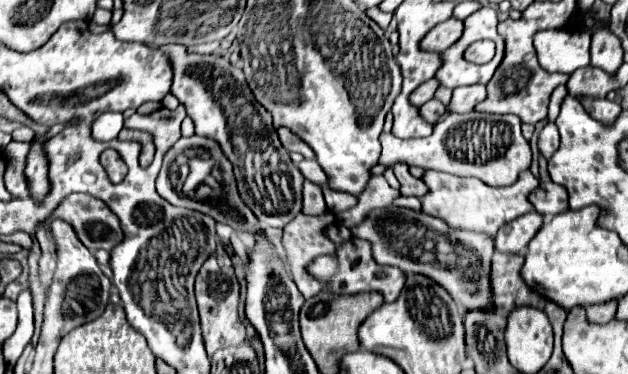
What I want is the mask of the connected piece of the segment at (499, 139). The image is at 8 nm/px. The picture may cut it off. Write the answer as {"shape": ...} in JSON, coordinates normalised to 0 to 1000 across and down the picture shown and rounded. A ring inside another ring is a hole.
{"shape":[[[758,294],[742,305],[710,305],[682,369],[637,374],[624,358],[608,358],[605,380],[608,444],[643,433],[650,444],[685,449],[726,471],[755,471],[780,497],[809,497],[822,487],[825,465],[838,455],[847,428],[844,385],[828,353],[828,316],[815,305],[768,305]]]}

